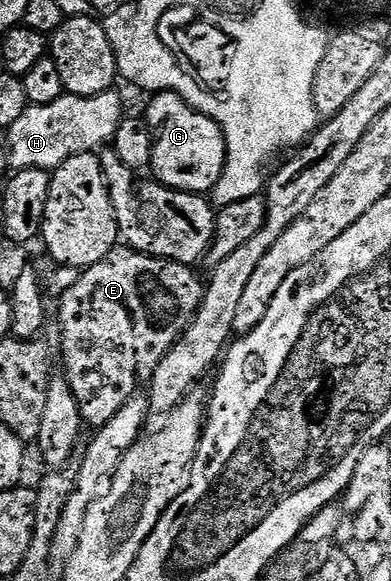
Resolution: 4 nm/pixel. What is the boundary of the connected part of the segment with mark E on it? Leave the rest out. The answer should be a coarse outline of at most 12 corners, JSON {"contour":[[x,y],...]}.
{"contour":[[116,247],[77,274],[71,374],[87,426],[150,382],[206,294]]}

